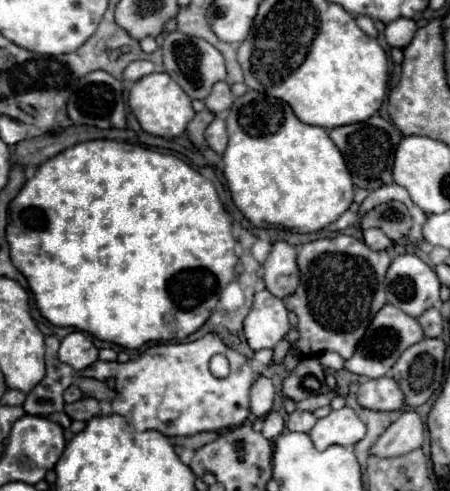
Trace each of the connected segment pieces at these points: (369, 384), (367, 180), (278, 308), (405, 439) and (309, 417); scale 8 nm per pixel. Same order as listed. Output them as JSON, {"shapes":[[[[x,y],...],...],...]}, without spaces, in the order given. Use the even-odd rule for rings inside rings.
{"shapes":[[[[388,376],[360,382],[358,404],[370,410],[400,410],[406,406],[400,386]]],[[[374,114],[372,118],[368,118],[364,122],[332,128],[332,130],[328,130],[328,134],[330,134],[332,142],[338,146],[338,150],[342,152],[346,166],[352,174],[352,180],[358,188],[376,190],[376,188],[392,182],[394,152],[396,152],[400,138],[402,138],[402,134],[398,132],[398,128],[392,122],[386,122],[384,118]]],[[[268,290],[256,292],[254,306],[244,320],[244,332],[250,348],[274,348],[288,334],[288,330],[290,322],[284,302]]],[[[408,410],[402,412],[402,416],[386,428],[380,440],[372,446],[370,454],[382,458],[402,456],[420,448],[422,440],[424,440],[424,422],[418,412]]],[[[292,412],[288,416],[288,422],[286,422],[286,428],[292,430],[292,432],[310,432],[312,426],[316,424],[316,418],[312,412]]]]}

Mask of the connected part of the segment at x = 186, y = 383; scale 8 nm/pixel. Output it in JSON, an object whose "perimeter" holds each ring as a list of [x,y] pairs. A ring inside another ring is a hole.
{"perimeter":[[[206,334],[194,342],[158,344],[132,362],[102,362],[84,368],[78,376],[97,380],[116,378],[116,400],[112,412],[122,414],[132,430],[158,430],[166,436],[192,436],[204,430],[224,430],[244,424],[250,414],[250,386],[258,378],[250,362],[228,348],[216,334]],[[224,354],[230,362],[230,376],[220,380],[210,372],[210,358]]]}

